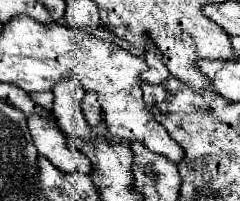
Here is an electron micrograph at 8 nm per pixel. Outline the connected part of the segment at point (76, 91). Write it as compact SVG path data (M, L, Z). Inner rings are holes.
M76 77L62 79L54 89L54 115L68 137L90 139L94 131L88 127L82 113L82 97L84 89Z

